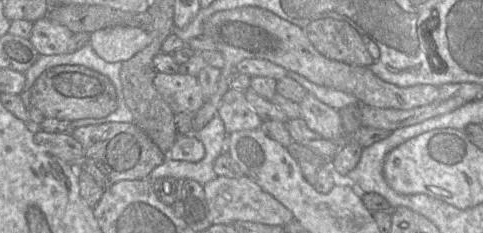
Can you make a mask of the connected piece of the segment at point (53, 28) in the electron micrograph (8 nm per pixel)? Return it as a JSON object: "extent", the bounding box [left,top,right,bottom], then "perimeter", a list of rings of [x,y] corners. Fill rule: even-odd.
{"extent":[29,16,72,55],"perimeter":[[[44,16],[33,23],[29,41],[41,55],[67,54],[72,35],[67,27]]]}

